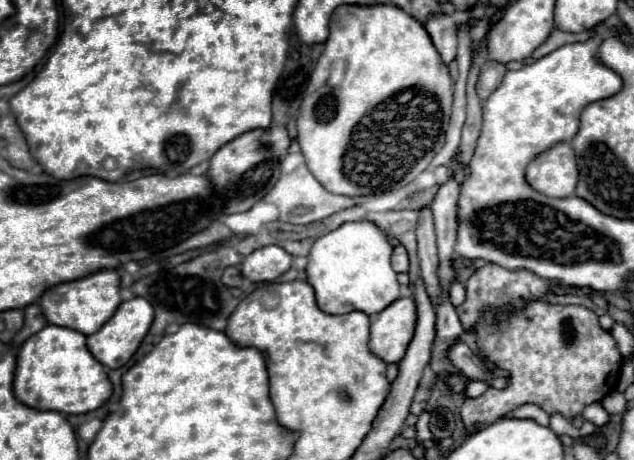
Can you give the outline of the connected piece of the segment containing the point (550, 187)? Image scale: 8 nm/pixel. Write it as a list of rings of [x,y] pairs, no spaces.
[[[559,142],[531,160],[525,170],[525,180],[533,190],[549,198],[573,196],[577,186],[577,162],[569,142]]]

